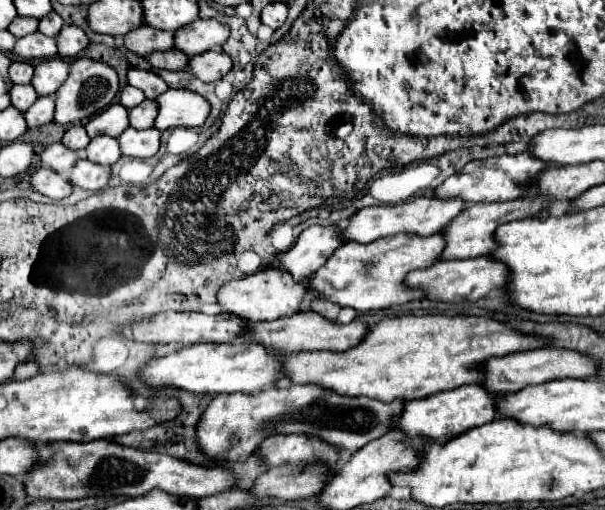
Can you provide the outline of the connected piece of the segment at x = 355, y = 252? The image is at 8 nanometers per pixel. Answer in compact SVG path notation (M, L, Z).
M439 233L429 237L395 235L365 245L349 241L341 245L337 251L333 251L327 263L319 267L313 277L307 279L307 289L309 289L307 295L313 299L331 301L341 307L351 307L359 313L369 313L397 303L407 303L411 299L421 299L423 293L417 289L409 289L403 283L403 279L413 269L425 269L433 265L443 247L445 241Z

